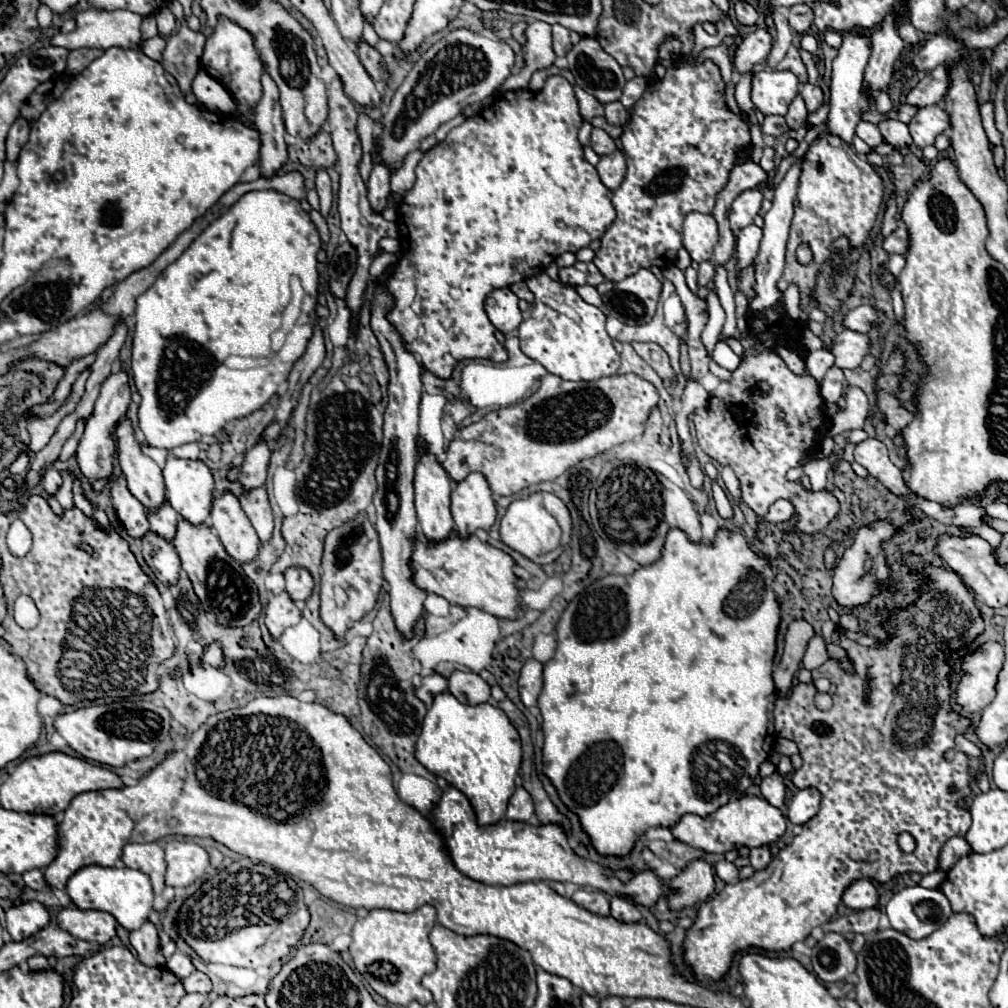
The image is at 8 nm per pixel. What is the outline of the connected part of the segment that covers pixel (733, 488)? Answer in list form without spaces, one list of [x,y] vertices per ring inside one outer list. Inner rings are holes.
[[[724,466],[721,469],[721,477],[727,487],[727,489],[729,490],[729,492],[731,493],[731,495],[733,496],[733,498],[740,498],[741,497],[741,488],[740,488],[740,482],[737,479],[736,476],[730,476],[730,474],[732,474],[732,469],[729,466]]]

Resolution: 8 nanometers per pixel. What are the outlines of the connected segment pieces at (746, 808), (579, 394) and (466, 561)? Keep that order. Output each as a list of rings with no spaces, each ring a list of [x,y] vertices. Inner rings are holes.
[[[738,797],[734,801],[728,801],[724,807],[720,807],[706,819],[694,813],[686,813],[674,827],[670,827],[670,831],[678,841],[704,853],[726,853],[734,847],[740,849],[744,845],[746,847],[772,845],[786,831],[786,819],[782,811],[770,805],[764,797]]]
[[[546,373],[540,379],[540,389],[522,403],[490,411],[480,421],[464,427],[464,439],[454,439],[450,443],[442,467],[456,481],[462,481],[472,471],[480,471],[488,479],[496,495],[514,495],[530,485],[542,481],[554,481],[556,477],[566,473],[566,469],[574,467],[578,461],[596,457],[620,443],[640,437],[646,429],[646,421],[652,409],[658,407],[658,401],[660,395],[656,387],[636,373],[612,375],[612,377],[602,377],[596,381],[580,381],[580,383],[564,381],[556,375]]]
[[[456,533],[446,537],[446,541],[426,541],[426,537],[416,537],[414,553],[410,559],[414,569],[414,585],[444,597],[452,605],[476,607],[488,611],[502,619],[516,619],[516,597],[520,591],[514,587],[514,561],[504,551],[482,543],[476,535],[458,537]]]

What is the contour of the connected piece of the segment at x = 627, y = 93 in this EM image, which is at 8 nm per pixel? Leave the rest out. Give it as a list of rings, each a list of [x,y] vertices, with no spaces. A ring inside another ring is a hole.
[[[634,77],[632,81],[626,83],[626,89],[620,97],[620,103],[628,109],[628,113],[634,107],[634,101],[638,101],[638,97],[642,97],[646,85],[648,85],[648,77]]]

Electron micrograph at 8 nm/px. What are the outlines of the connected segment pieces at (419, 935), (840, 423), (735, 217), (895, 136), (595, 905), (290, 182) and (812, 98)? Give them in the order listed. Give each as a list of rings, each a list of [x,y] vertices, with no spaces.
[[[424,905],[412,913],[372,909],[368,917],[356,921],[350,955],[364,981],[388,1003],[408,1005],[410,1001],[418,1001],[426,1005],[432,1001],[432,993],[422,987],[422,977],[436,969],[436,953],[428,941],[434,923],[436,909],[432,905]]]
[[[850,387],[844,395],[846,407],[844,411],[836,413],[830,419],[830,429],[826,431],[828,437],[836,437],[850,429],[862,429],[866,417],[868,417],[868,399],[860,387]]]
[[[748,189],[734,199],[732,211],[730,211],[730,227],[732,227],[734,235],[738,235],[740,229],[744,229],[746,225],[750,225],[754,221],[754,217],[758,215],[758,211],[762,207],[762,199],[764,197],[758,189]]]
[[[896,119],[882,121],[878,125],[878,129],[880,129],[884,141],[890,145],[898,145],[898,147],[910,147],[912,145],[912,137],[908,133],[908,127]]]
[[[578,889],[572,895],[572,901],[578,903],[580,907],[596,913],[596,915],[608,915],[610,913],[610,903],[606,899],[604,893],[600,891],[592,891],[592,889]]]
[[[286,173],[286,175],[274,175],[270,179],[256,179],[252,183],[244,183],[244,185],[236,185],[236,195],[244,195],[246,191],[252,189],[276,189],[280,193],[286,193],[294,199],[304,199],[306,191],[304,191],[304,179],[300,173]]]
[[[806,83],[806,85],[804,85],[804,89],[800,91],[800,95],[804,97],[808,111],[816,111],[816,109],[824,103],[824,91],[820,89],[820,85]]]

